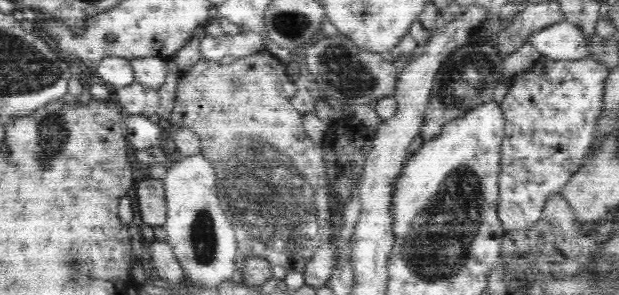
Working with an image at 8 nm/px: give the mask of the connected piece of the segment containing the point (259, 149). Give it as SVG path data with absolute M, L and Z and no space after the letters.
M267 50L232 62L232 64L220 64L219 62L200 59L186 76L178 78L174 109L168 121L171 124L169 130L172 132L175 129L192 129L198 135L201 142L201 152L208 157L208 161L212 161L212 166L216 171L217 197L224 209L226 218L232 223L235 234L238 236L241 254L248 257L265 258L271 263L272 267L284 266L288 273L291 271L302 273L306 264L310 262L312 255L318 250L319 245L327 239L327 232L331 228L329 222L331 218L330 192L328 192L329 179L326 170L324 170L324 149L320 144L314 143L304 130L304 114L296 111L296 108L292 106L291 98L283 90L286 82L289 82L289 77L286 75L286 65Z

